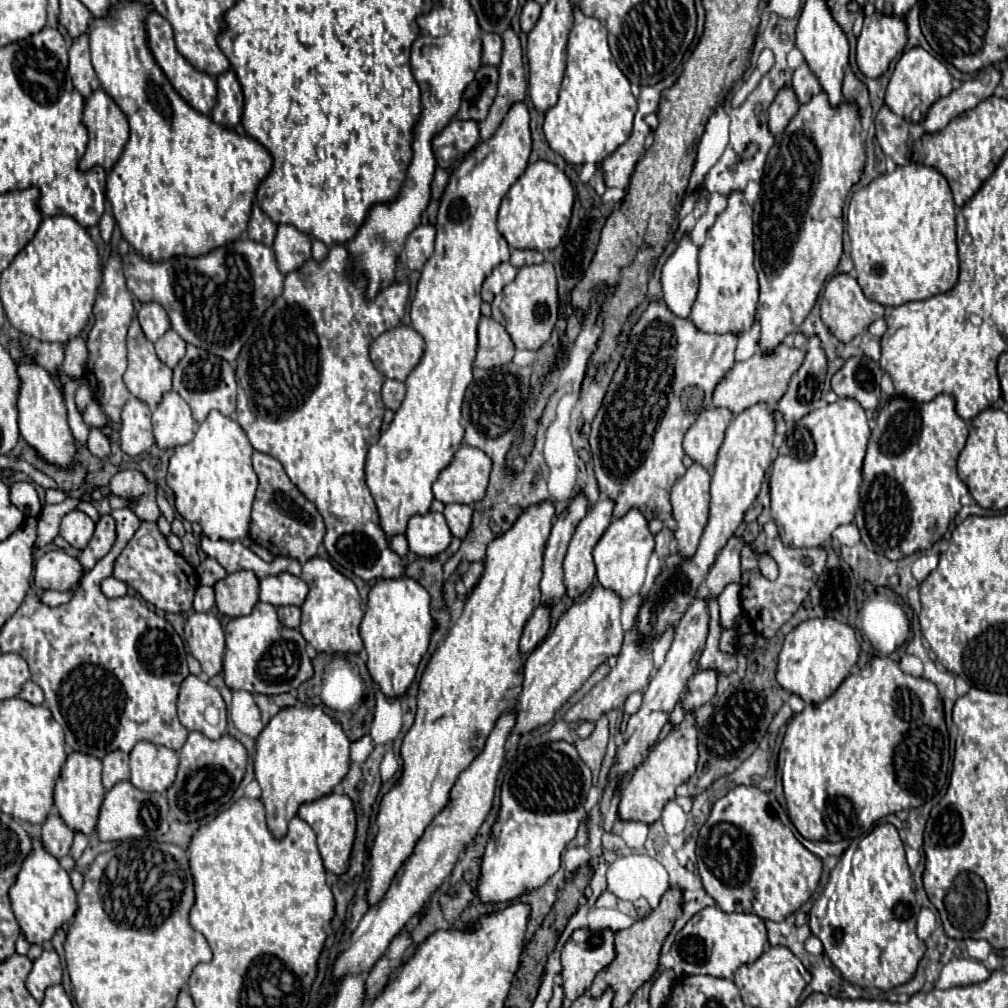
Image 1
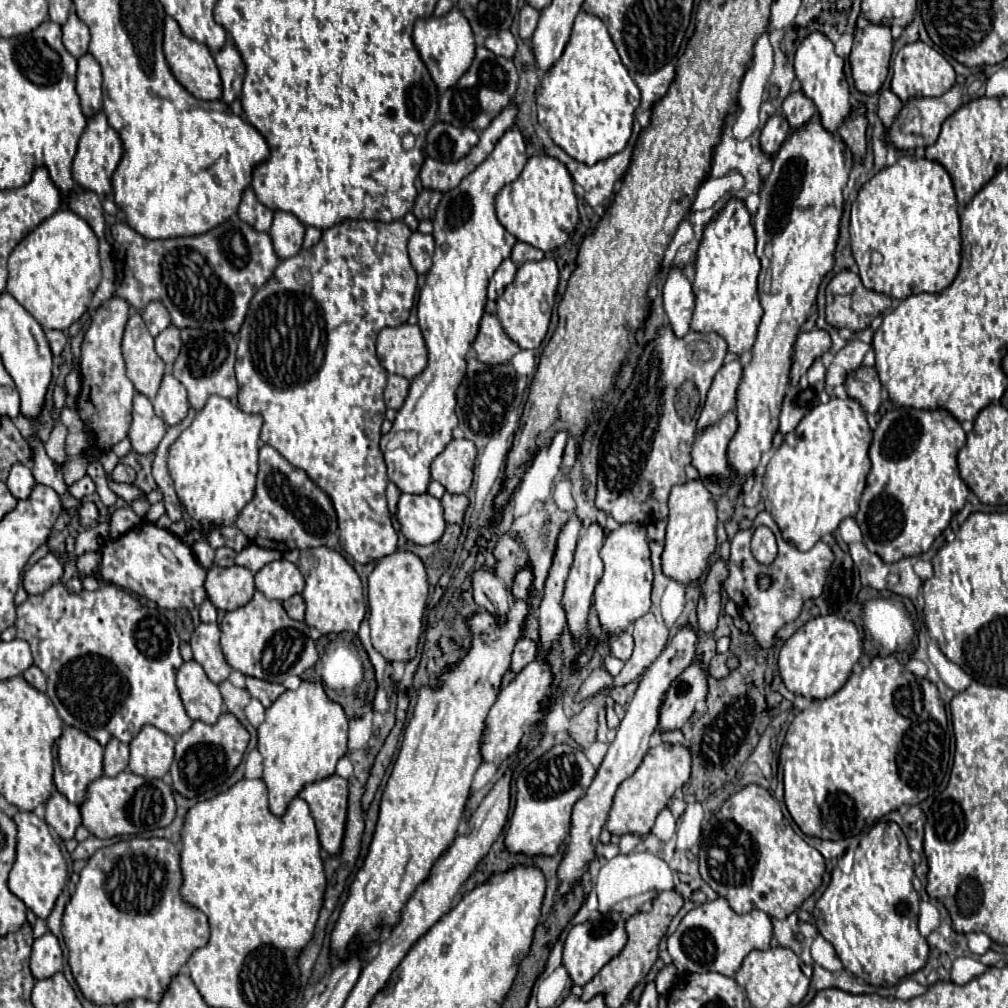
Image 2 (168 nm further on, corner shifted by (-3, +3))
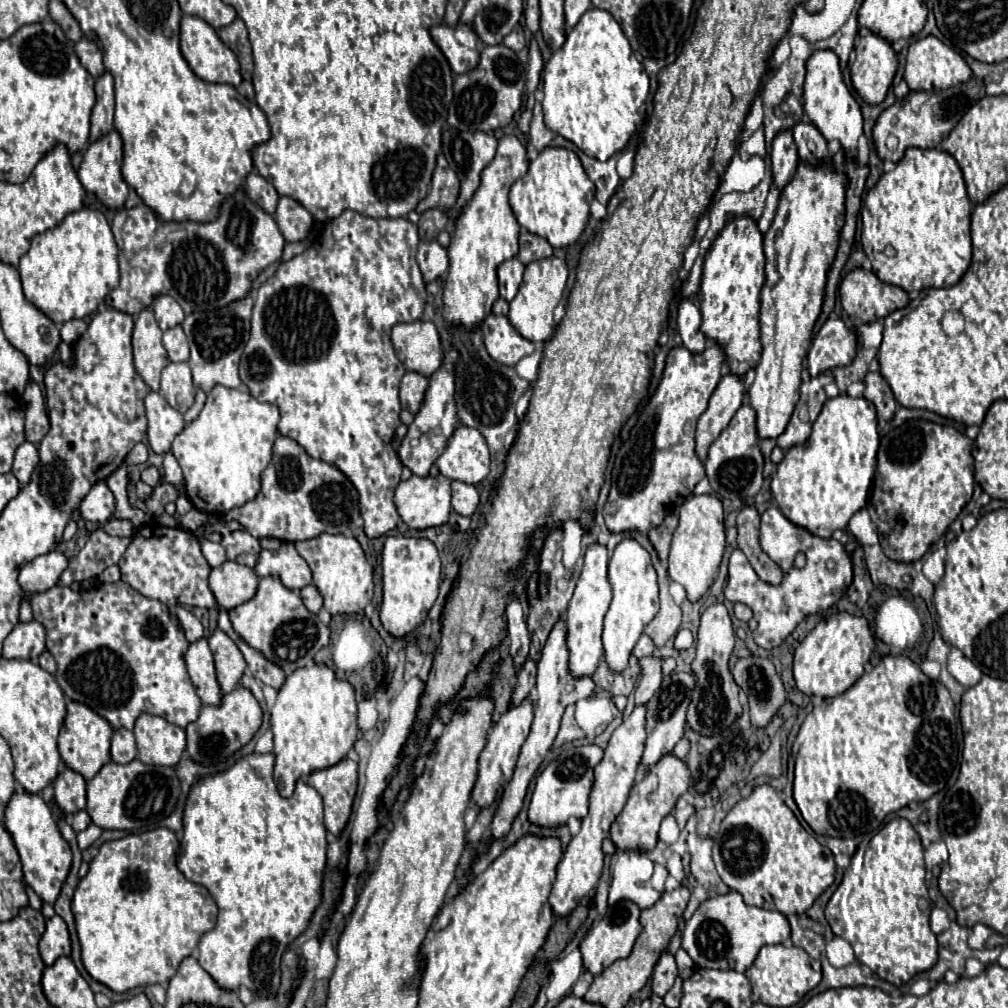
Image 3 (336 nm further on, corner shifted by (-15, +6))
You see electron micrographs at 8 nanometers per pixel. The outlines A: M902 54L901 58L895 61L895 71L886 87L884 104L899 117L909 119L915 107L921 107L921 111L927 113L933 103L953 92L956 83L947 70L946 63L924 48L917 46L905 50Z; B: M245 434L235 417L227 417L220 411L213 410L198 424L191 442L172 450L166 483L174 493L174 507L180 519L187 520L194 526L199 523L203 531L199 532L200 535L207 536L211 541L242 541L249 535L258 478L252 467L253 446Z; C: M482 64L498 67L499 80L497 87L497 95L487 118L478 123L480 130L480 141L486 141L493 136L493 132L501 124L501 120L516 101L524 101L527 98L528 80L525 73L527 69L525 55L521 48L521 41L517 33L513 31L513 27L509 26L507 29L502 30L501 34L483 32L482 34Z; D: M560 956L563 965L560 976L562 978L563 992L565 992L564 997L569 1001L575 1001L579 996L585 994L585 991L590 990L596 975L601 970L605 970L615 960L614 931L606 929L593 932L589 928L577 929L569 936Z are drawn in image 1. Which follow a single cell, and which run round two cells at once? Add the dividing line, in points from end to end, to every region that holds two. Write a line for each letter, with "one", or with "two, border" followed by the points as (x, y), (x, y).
A: one
B: one
C: two, border (500, 34), (502, 50), (498, 66)
D: one

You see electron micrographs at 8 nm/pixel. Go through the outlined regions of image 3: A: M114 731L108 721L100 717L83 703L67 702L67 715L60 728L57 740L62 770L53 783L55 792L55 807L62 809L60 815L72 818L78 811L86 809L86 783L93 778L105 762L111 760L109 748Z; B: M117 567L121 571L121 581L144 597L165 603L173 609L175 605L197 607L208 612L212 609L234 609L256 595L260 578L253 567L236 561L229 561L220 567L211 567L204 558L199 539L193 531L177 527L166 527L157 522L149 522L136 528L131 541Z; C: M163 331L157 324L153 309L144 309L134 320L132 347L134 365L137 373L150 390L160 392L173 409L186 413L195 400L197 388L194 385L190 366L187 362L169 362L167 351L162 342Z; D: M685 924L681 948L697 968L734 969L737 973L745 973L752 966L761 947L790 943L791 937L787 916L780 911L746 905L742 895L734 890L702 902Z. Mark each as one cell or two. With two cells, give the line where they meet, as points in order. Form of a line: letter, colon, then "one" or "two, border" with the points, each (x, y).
A: two, border (62, 767), (75, 770), (87, 781)
B: two, border (213, 568), (207, 576), (207, 583), (218, 607)
C: two, border (169, 362), (161, 370), (159, 391)
D: one

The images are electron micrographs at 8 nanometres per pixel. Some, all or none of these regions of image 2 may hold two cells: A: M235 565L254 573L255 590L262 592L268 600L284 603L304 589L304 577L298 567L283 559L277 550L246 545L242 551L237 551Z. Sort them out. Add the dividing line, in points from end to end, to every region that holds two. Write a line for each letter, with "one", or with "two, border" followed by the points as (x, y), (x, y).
A: two, border (282, 559), (273, 559), (265, 563), (254, 573)

